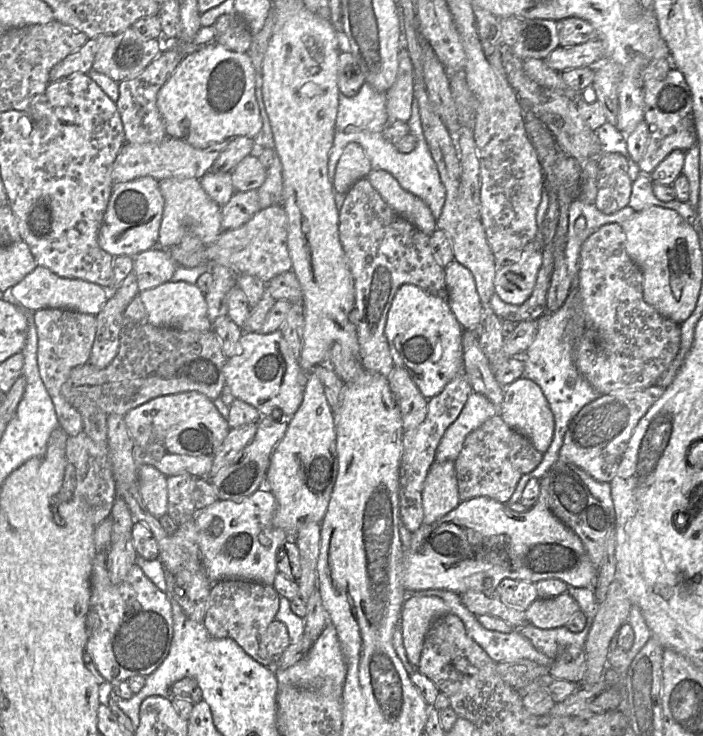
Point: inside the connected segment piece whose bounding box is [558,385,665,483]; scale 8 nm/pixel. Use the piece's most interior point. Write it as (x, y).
(597, 436)

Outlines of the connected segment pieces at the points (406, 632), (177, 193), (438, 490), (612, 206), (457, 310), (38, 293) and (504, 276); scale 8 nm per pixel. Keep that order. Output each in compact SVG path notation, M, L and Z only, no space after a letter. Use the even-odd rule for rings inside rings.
M408 593L400 616L400 629L408 662L415 668L420 662L424 639L432 623L449 613L449 607L437 596Z
M167 178L159 181L164 198L164 210L159 229L159 246L169 249L178 244L184 235L192 234L205 245L212 244L223 231L221 206L203 189L197 178Z
M434 461L423 485L423 524L429 525L453 510L461 502L455 461Z
M606 153L597 162L597 195L594 205L605 214L615 213L628 206L632 187L628 174L628 158L618 153Z
M457 261L445 267L446 300L464 330L479 329L485 315L471 271Z
M37 265L8 290L7 296L23 310L64 308L95 316L101 311L111 292L99 284L77 278L61 277L48 268Z
M536 251L525 260L498 267L494 277L494 286L501 300L513 305L526 302L536 285L542 260L542 251Z

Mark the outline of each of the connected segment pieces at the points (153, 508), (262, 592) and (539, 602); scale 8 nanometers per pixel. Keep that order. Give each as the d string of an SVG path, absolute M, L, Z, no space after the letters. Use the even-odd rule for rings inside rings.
M152 465L138 466L140 495L147 510L157 519L167 514L167 476Z
M225 579L213 583L203 624L210 637L234 640L252 659L273 667L275 659L268 652L265 633L276 619L281 596L272 586L241 579Z
M568 593L552 598L538 598L525 610L527 624L541 629L566 626L580 611L577 601Z

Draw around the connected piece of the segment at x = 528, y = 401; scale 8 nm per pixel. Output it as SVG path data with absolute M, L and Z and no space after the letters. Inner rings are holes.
M520 377L503 387L503 402L500 415L510 427L525 435L533 446L544 453L549 448L554 435L555 421L542 389L534 381Z

